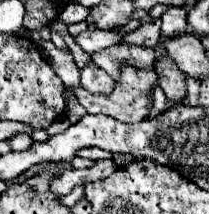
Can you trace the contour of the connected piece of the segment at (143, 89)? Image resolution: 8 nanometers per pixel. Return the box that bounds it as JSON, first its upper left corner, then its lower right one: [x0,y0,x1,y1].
[72,67,158,123]

